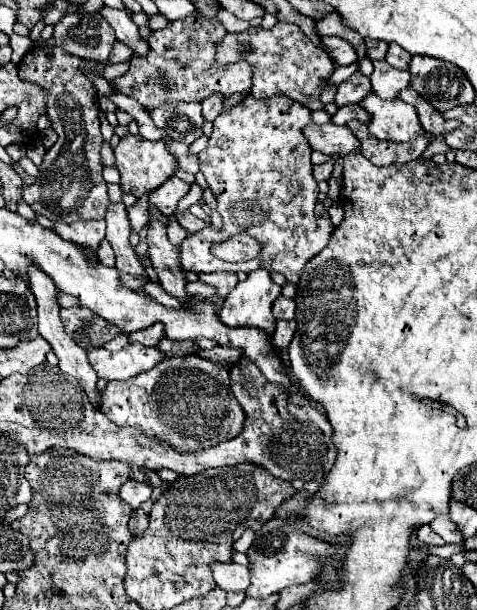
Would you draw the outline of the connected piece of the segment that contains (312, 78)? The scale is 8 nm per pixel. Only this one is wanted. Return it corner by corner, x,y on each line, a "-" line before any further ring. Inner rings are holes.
278,23
270,31
250,27
238,34
228,32
216,45
216,62
227,65
243,59
252,65
252,97
268,99
272,95
286,95
310,111
322,109
322,103
318,101
322,91
320,85
324,85
324,81
332,75
334,63
326,51
318,49
296,25
-
246,44
252,45
252,51
244,52

